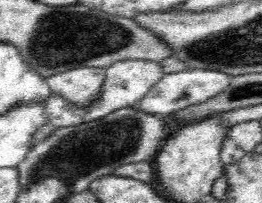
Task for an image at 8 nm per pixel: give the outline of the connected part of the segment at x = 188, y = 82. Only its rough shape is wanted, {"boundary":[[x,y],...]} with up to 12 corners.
{"boundary":[[186,69],[165,74],[136,106],[160,117],[207,102],[232,76]]}

